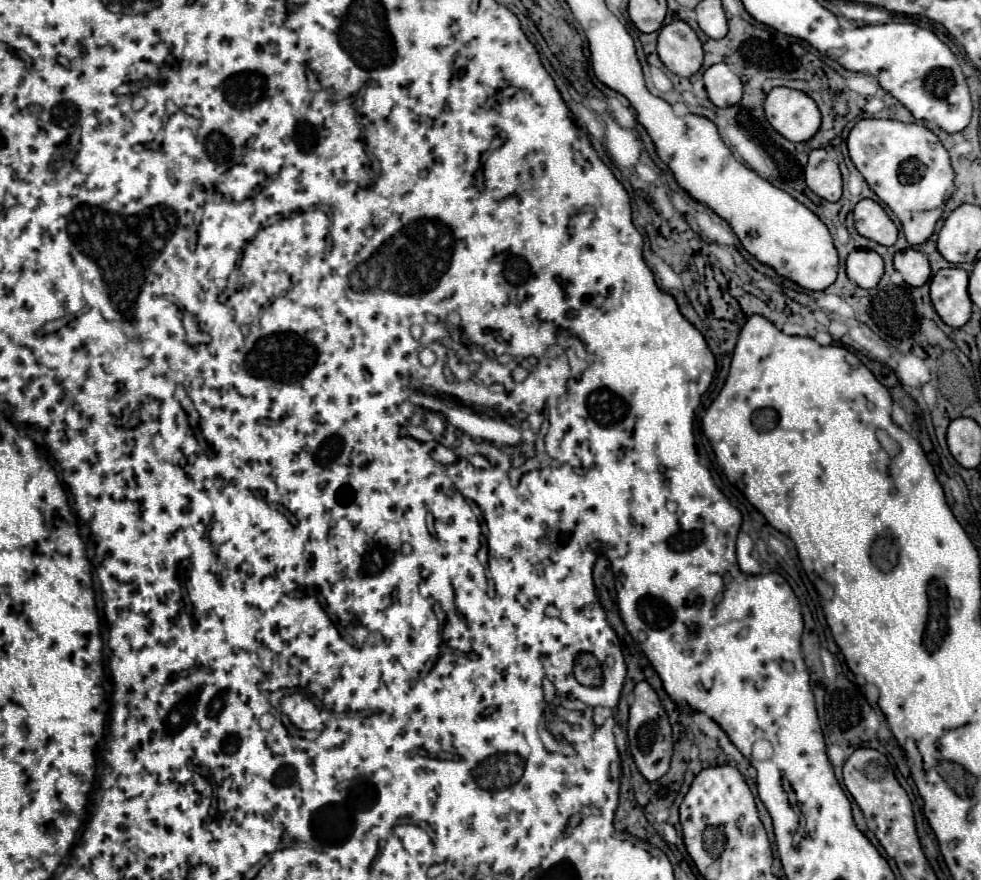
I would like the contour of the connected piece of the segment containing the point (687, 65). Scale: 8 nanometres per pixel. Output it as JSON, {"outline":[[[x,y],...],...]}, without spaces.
{"outline":[[[681,20],[661,28],[657,54],[661,62],[677,76],[693,76],[703,62],[703,48],[695,30]]]}

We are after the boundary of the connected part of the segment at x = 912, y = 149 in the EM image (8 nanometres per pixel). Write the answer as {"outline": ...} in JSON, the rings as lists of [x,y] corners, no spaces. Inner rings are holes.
{"outline":[[[863,118],[851,128],[847,136],[847,150],[869,188],[899,218],[907,242],[911,246],[923,244],[933,234],[935,222],[939,220],[953,186],[949,154],[939,138],[919,124]]]}

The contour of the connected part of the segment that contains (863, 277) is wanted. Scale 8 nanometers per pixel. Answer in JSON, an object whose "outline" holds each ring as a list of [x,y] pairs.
{"outline":[[[871,250],[851,252],[845,266],[849,280],[855,282],[859,288],[875,288],[883,274],[883,260],[877,252]]]}

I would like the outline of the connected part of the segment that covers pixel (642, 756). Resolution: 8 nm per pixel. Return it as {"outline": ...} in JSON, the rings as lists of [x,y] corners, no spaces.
{"outline":[[[639,682],[633,690],[633,694],[635,694],[635,700],[633,700],[631,710],[629,710],[629,726],[627,726],[629,750],[631,750],[631,756],[633,756],[639,772],[649,782],[655,782],[661,776],[665,776],[669,770],[669,760],[671,760],[671,750],[673,750],[671,726],[669,726],[667,714],[663,710],[655,690],[647,682]]]}

